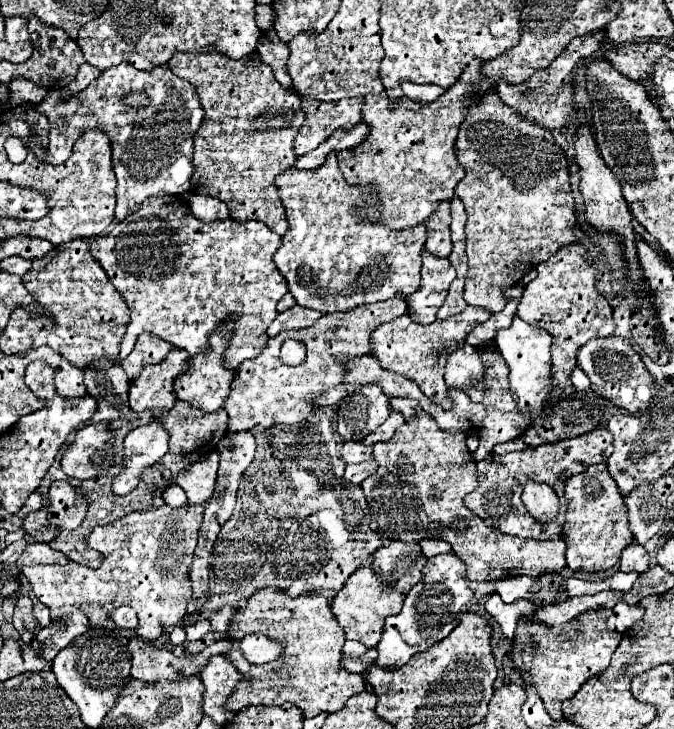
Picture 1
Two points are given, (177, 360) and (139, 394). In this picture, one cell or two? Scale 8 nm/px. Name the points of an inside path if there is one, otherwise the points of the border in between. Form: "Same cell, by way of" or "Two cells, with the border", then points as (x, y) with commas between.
Same cell, by way of (159, 376)

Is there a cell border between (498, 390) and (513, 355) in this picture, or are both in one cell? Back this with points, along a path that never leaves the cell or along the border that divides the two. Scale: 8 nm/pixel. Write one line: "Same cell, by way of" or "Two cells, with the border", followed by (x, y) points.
Two cells, with the border (494, 343), (509, 367), (509, 386), (511, 392), (515, 395), (517, 408), (521, 414), (527, 417), (527, 420), (531, 421), (530, 426), (520, 434)

